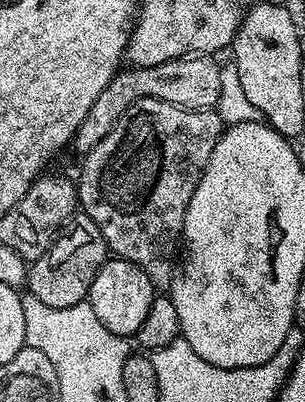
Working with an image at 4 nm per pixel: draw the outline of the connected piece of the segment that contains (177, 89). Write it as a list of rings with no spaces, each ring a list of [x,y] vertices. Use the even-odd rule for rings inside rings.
[[[191,55],[184,59],[163,61],[150,67],[130,66],[129,71],[118,70],[107,89],[99,93],[99,101],[91,105],[91,113],[83,117],[83,125],[79,125],[72,146],[78,147],[81,153],[89,152],[92,147],[99,145],[99,141],[103,141],[103,137],[107,137],[107,133],[111,133],[111,129],[119,121],[119,117],[123,117],[125,110],[141,99],[167,101],[171,105],[179,105],[192,111],[216,108],[219,101],[222,64],[216,63],[215,60],[216,58],[208,55]]]

